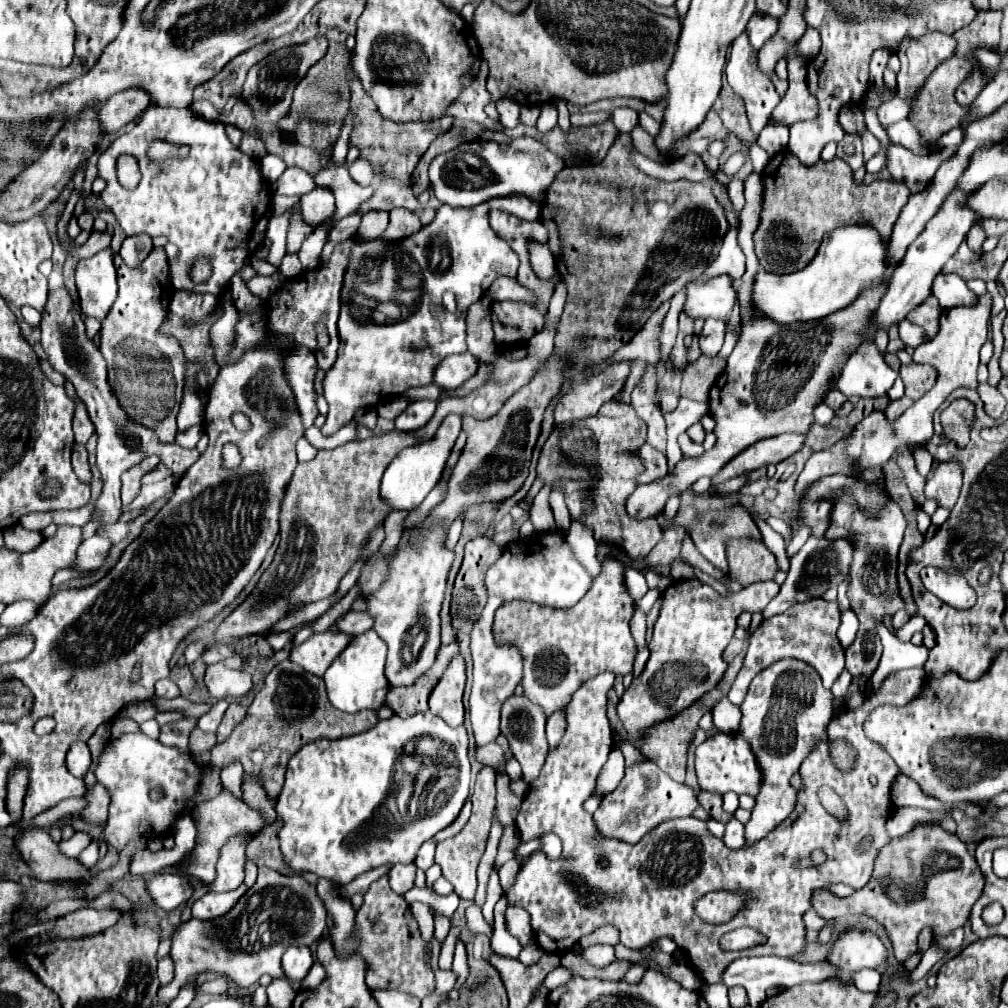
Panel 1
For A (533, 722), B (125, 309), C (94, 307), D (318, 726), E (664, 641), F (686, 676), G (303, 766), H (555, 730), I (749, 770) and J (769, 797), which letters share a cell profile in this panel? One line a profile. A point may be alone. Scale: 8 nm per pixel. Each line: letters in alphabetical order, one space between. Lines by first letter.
A
B
C
D
E F
G
H
I
J

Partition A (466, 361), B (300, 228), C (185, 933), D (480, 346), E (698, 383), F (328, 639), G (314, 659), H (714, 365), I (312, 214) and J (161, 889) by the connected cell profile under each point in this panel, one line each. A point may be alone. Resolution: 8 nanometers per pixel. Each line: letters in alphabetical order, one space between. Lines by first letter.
A
B
C
D
E H
F G
I
J

